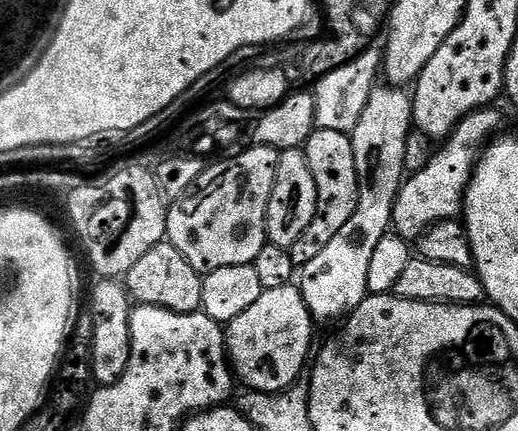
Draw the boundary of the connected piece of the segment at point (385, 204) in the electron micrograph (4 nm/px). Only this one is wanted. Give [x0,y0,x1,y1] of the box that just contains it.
[298,86,413,321]

